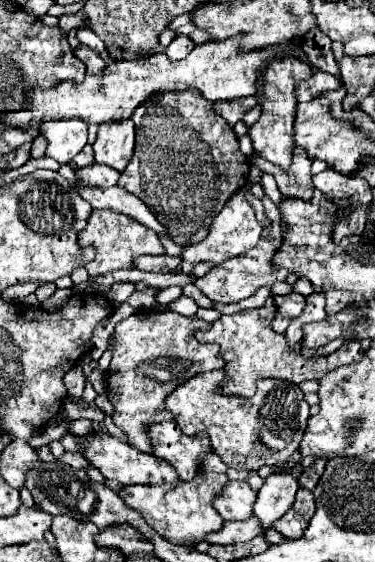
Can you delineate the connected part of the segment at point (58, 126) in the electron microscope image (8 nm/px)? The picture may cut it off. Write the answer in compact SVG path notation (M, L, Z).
M82 120L46 122L42 124L42 136L48 140L46 156L68 164L86 146L88 124L82 124Z

